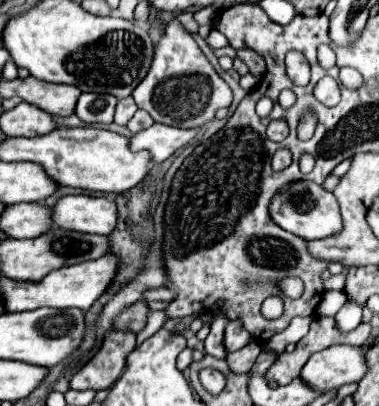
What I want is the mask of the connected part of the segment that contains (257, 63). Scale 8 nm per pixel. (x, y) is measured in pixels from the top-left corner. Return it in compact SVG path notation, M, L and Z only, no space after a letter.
M240 49L238 51L238 57L248 65L250 73L260 79L264 73L266 73L266 65L264 65L264 59L258 55L258 53L252 53L252 49Z

